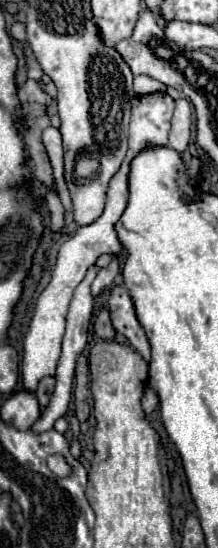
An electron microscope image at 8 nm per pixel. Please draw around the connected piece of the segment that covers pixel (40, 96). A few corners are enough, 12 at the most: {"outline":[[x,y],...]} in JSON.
{"outline":[[28,79],[18,87],[20,101],[50,105],[52,99]]}

